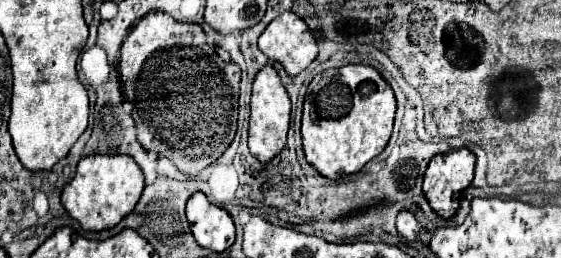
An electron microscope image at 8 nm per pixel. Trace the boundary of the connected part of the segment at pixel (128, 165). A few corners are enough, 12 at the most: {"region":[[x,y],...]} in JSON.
{"region":[[86,156],[62,190],[84,230],[114,228],[140,200],[132,156]]}

